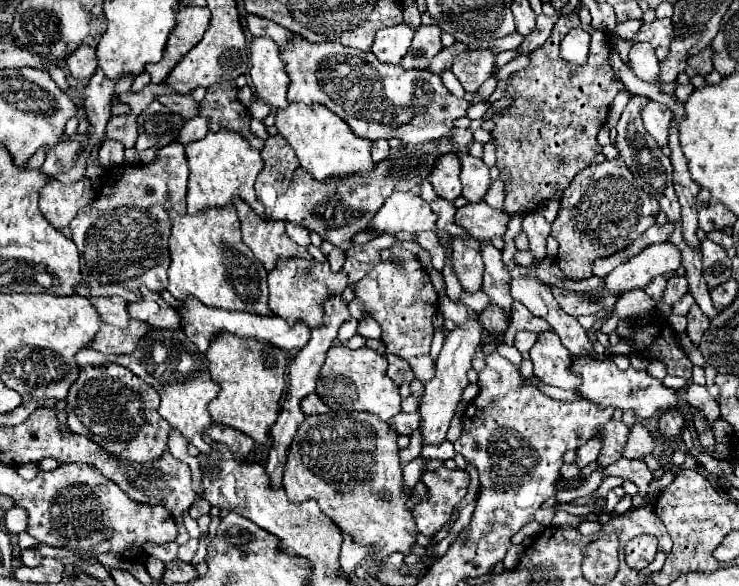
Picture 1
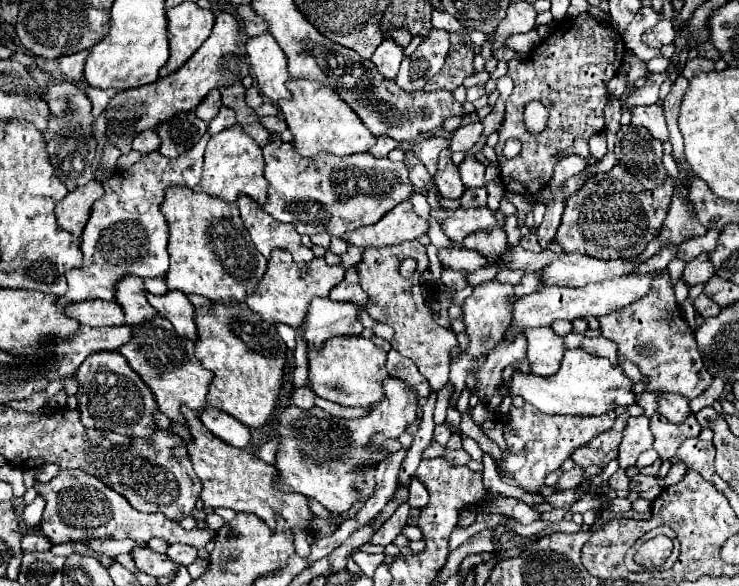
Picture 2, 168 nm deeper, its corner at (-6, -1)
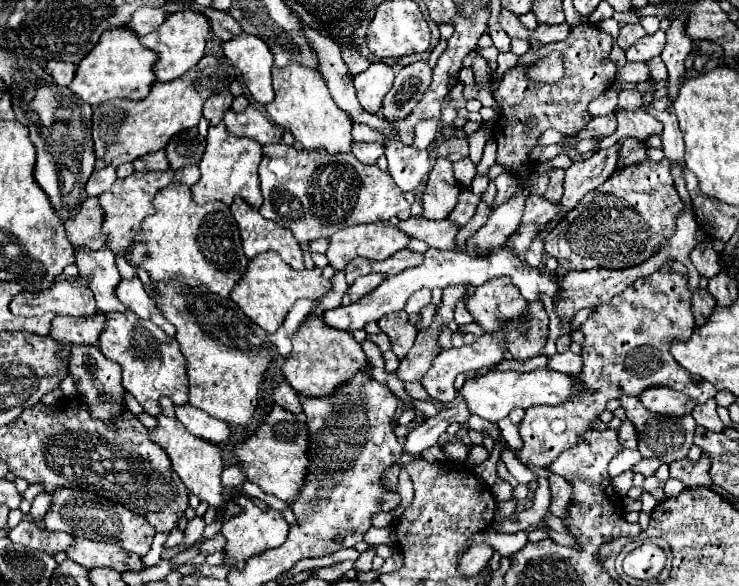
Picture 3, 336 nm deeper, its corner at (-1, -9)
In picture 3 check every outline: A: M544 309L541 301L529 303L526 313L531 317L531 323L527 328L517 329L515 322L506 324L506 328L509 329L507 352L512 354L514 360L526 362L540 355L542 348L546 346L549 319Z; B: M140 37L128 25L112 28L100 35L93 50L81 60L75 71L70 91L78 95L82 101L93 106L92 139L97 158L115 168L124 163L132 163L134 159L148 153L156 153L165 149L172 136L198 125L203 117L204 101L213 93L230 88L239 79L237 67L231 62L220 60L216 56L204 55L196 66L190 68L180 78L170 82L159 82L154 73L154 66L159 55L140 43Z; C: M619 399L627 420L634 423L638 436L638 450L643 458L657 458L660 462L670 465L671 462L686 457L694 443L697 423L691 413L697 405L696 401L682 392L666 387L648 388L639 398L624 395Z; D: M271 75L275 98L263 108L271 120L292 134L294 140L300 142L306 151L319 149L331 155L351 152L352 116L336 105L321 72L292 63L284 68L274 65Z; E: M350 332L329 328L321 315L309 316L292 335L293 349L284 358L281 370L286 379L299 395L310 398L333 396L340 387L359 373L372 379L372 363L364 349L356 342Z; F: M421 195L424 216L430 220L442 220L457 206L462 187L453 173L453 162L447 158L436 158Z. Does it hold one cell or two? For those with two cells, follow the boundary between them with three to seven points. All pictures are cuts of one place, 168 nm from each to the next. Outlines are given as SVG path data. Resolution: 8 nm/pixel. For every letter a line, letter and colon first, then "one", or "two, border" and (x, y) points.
A: one
B: two, border (157, 81), (150, 87), (147, 94), (139, 99), (116, 97), (93, 106)
C: two, border (639, 398), (639, 401), (654, 413), (675, 416), (690, 414)
D: one
E: one
F: one

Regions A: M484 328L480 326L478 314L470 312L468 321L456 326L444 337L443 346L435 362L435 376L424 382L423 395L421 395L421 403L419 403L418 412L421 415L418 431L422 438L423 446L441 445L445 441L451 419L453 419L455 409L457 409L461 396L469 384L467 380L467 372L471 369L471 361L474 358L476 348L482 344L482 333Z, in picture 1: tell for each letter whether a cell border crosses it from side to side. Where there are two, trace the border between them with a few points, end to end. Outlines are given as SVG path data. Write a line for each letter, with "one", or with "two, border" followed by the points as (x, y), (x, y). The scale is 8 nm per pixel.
A: one

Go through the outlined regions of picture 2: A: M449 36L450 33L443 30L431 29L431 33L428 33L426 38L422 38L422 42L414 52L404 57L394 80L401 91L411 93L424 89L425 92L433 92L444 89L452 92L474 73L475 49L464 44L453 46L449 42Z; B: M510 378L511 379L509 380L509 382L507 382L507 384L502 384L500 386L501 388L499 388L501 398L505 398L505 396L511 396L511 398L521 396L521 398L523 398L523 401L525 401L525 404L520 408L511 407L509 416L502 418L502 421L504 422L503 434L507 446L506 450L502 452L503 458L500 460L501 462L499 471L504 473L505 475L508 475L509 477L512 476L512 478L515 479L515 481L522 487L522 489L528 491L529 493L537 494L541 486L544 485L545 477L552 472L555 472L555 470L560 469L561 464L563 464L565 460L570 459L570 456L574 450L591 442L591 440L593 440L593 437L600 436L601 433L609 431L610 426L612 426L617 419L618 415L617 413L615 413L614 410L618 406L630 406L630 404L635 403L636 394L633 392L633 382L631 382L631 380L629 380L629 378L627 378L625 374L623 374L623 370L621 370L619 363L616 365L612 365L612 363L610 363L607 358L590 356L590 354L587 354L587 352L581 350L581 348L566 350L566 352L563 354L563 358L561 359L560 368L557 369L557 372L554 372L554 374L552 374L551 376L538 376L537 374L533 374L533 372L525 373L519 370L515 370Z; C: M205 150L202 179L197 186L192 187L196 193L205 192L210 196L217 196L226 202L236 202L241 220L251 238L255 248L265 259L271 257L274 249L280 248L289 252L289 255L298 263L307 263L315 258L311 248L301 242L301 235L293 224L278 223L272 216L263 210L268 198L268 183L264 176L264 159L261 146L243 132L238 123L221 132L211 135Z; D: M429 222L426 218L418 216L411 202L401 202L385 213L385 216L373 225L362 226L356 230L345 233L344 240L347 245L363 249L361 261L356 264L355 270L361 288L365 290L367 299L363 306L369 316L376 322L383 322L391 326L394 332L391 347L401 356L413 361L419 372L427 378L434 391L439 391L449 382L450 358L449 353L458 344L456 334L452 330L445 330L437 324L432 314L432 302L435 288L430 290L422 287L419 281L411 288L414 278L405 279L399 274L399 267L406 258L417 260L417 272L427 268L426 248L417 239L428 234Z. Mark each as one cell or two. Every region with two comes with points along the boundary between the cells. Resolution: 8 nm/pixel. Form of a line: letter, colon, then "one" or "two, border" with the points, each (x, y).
A: two, border (451, 44), (448, 47), (442, 66), (428, 80), (424, 88)
B: two, border (525, 403), (530, 403), (547, 413), (558, 414), (598, 415), (609, 409), (613, 410)
C: two, border (236, 201), (240, 194), (245, 193), (262, 206)
D: two, border (416, 240), (405, 240), (392, 246), (370, 246), (363, 249)

